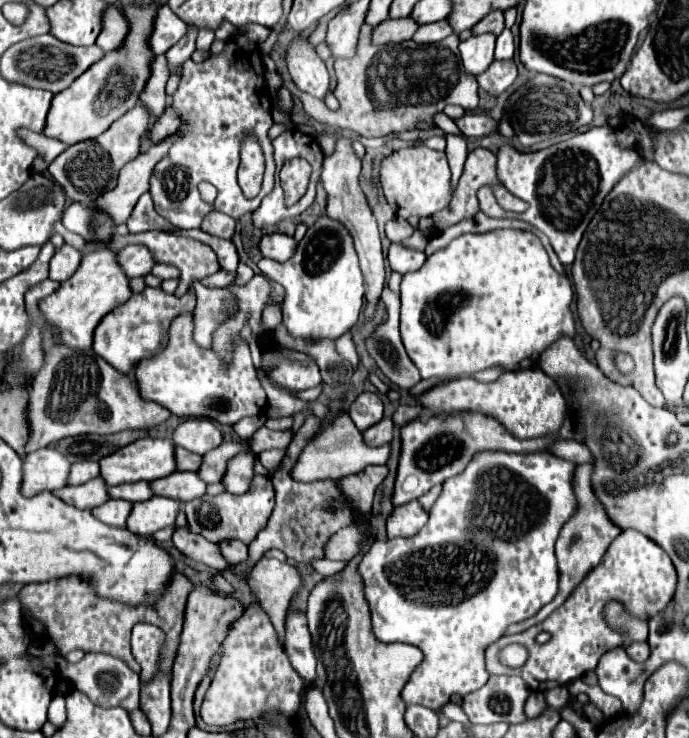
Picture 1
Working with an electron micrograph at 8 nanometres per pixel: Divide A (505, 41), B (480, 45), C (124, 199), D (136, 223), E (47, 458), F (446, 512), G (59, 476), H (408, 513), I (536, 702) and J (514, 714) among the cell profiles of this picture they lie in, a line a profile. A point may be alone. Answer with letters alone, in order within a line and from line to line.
A
B
C
D
E G
F
H
I
J

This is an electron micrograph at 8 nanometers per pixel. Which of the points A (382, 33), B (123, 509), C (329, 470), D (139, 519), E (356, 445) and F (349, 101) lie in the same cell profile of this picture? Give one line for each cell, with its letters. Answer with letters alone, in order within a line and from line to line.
A
B
C E
D
F

